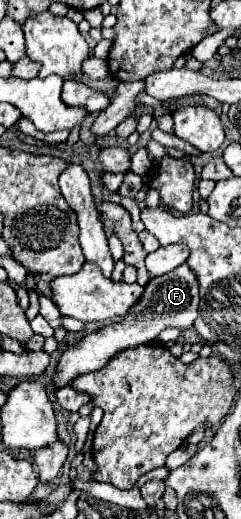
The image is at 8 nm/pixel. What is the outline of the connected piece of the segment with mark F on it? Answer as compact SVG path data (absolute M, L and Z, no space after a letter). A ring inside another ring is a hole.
M186 263L176 267L174 271L170 271L166 275L154 277L144 287L144 293L142 293L140 301L136 301L136 305L132 305L130 311L120 321L104 325L98 331L86 333L80 341L76 341L76 343L72 343L64 349L64 353L60 355L58 367L54 371L54 377L52 377L52 387L60 389L60 387L72 383L80 375L102 369L124 349L136 349L140 345L148 345L168 327L178 327L182 331L190 329L194 319L196 319L198 301L200 301L198 281L196 281L196 275L188 269Z

